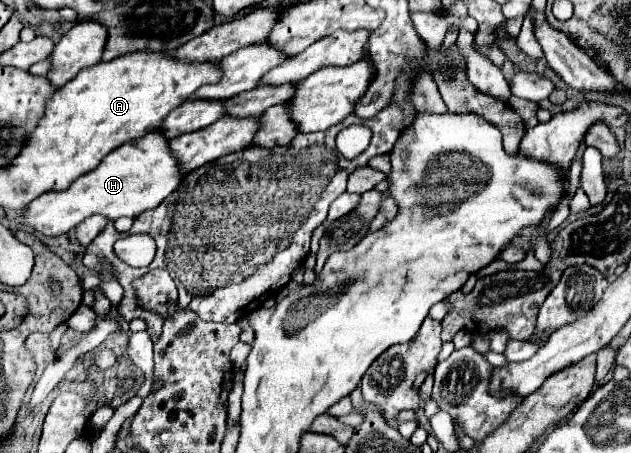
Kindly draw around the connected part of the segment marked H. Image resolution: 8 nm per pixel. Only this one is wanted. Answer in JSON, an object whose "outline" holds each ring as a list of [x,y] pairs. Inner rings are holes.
{"outline":[[[159,130],[149,132],[131,144],[111,150],[95,170],[73,180],[67,190],[47,192],[45,196],[35,198],[17,222],[43,236],[61,236],[93,214],[103,214],[109,220],[117,220],[121,216],[137,218],[145,210],[157,208],[171,192],[177,190],[181,180],[183,176],[179,176],[177,160],[171,156],[169,142]]]}

